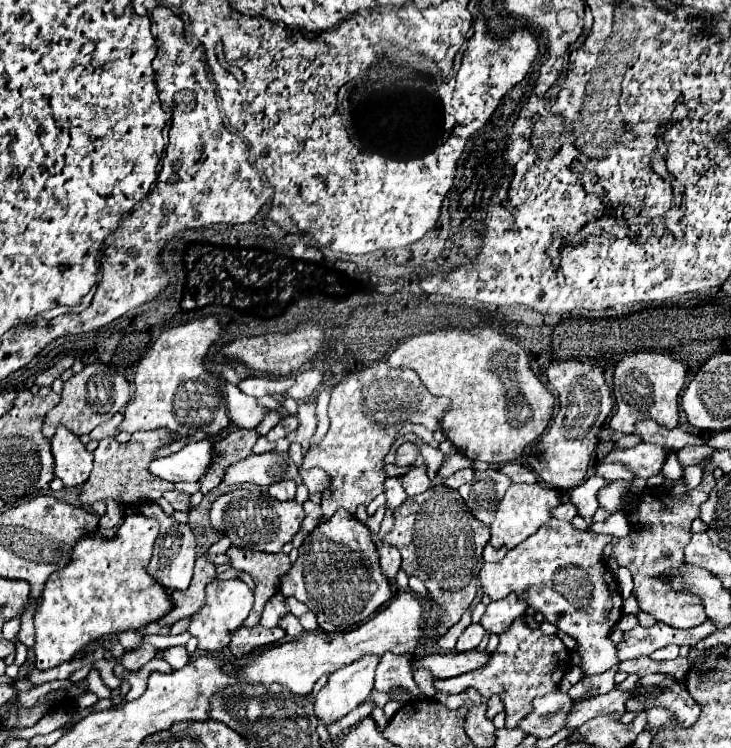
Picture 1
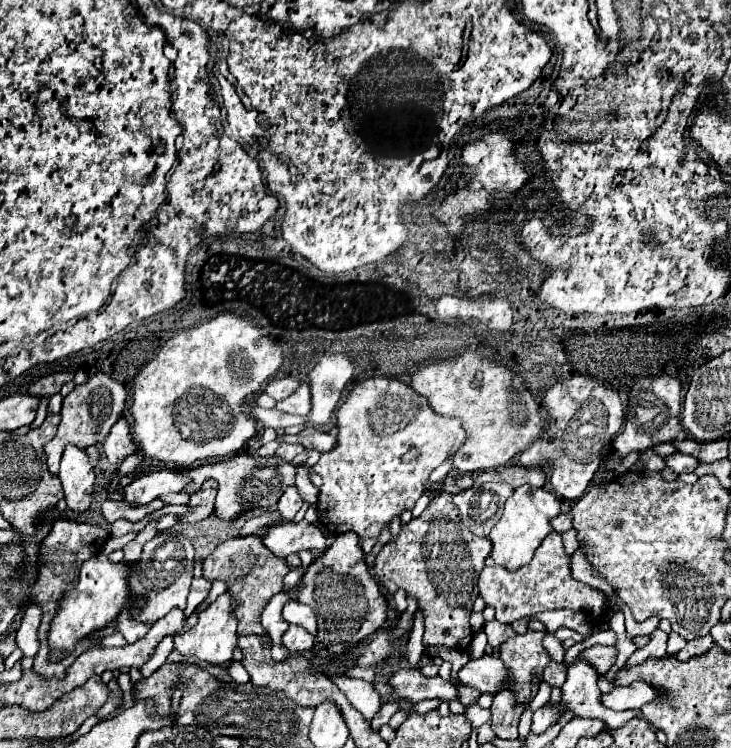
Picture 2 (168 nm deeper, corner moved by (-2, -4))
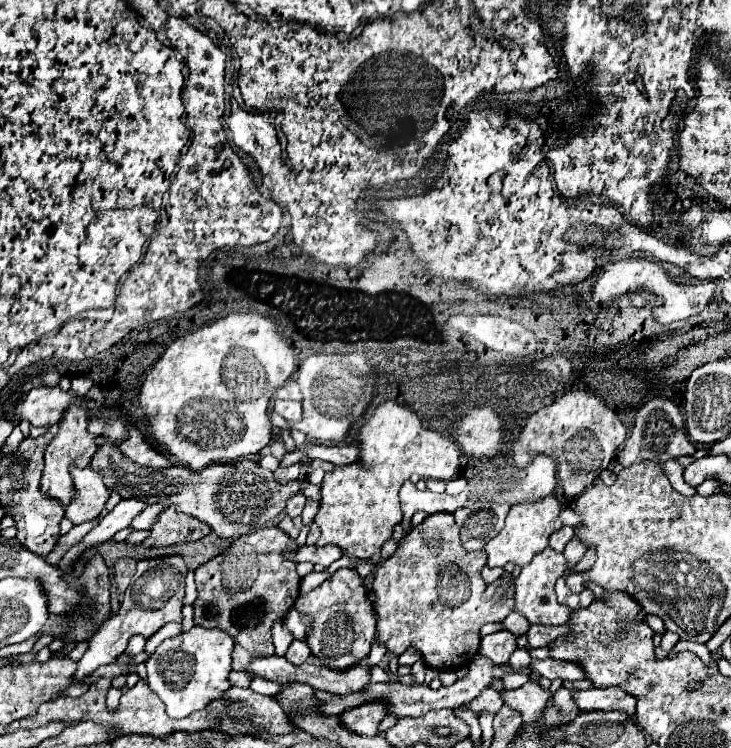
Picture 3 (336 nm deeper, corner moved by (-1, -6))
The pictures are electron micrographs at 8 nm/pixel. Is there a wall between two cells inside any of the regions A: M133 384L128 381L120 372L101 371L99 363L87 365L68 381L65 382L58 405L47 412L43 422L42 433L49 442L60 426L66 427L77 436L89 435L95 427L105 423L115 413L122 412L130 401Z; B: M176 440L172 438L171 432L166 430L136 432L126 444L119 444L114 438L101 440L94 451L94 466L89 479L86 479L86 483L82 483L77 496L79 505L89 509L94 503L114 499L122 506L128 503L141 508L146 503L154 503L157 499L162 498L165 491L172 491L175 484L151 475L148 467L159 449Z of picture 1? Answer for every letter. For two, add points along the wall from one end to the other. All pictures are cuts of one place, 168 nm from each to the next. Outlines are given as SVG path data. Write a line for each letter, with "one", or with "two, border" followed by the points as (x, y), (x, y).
A: one
B: one

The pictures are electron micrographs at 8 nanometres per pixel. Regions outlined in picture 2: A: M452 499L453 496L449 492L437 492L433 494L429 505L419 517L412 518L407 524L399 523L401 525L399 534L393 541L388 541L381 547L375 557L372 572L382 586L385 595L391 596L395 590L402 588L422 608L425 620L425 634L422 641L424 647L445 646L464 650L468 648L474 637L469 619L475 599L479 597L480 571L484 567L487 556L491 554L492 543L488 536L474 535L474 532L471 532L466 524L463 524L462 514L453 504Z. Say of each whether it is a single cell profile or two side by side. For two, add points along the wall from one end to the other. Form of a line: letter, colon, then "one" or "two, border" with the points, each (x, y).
A: one

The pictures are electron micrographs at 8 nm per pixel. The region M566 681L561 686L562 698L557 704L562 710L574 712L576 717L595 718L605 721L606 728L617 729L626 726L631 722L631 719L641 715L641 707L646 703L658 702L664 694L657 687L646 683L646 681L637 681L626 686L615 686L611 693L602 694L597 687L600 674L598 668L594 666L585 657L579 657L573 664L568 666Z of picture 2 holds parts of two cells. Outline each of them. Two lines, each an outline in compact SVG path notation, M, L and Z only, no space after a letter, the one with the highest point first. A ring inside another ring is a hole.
M579 657L570 664L566 674L567 680L560 688L561 702L557 704L562 713L571 710L576 717L602 719L606 728L612 730L626 726L631 719L641 715L640 709L615 712L603 706L602 693L597 687L598 668L585 657Z
M637 681L626 686L615 686L611 693L602 694L603 706L615 712L641 709L646 703L658 702L664 694L657 687Z

